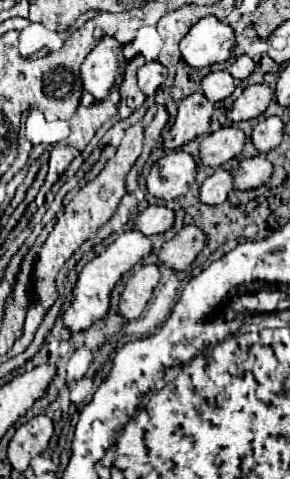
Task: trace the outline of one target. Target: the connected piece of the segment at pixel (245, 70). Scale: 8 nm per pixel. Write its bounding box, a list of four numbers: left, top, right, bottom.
[229,56,255,80]

